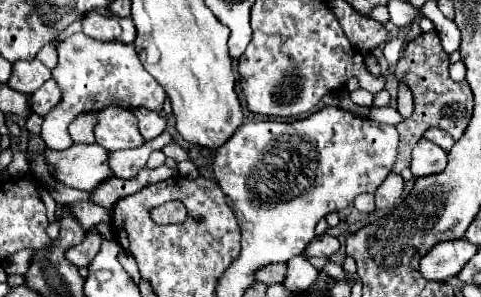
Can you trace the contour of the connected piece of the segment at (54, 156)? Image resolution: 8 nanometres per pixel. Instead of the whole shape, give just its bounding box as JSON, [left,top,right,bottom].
[45,144,113,190]

